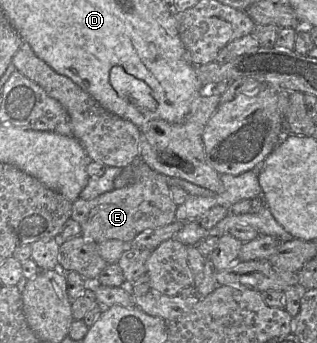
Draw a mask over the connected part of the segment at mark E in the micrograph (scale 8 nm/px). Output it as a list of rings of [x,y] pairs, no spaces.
[[[138,159],[130,165],[134,168],[134,179],[129,185],[115,188],[92,200],[85,200],[79,197],[76,201],[72,202],[70,219],[80,224],[82,237],[92,240],[97,244],[112,239],[129,243],[136,235],[145,230],[154,230],[176,221],[177,204],[172,200],[166,176],[150,168],[142,159]]]

